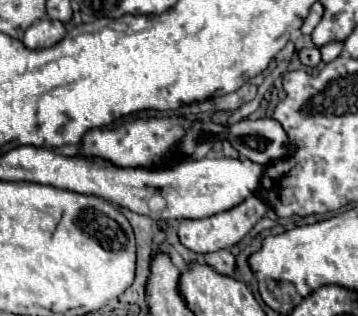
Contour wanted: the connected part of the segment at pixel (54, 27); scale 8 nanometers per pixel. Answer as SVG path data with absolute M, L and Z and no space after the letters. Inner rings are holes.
M42 19L42 21L36 21L34 25L30 25L26 29L22 43L28 49L44 49L44 47L52 47L54 43L58 43L64 35L66 35L66 31L64 31L62 23Z

